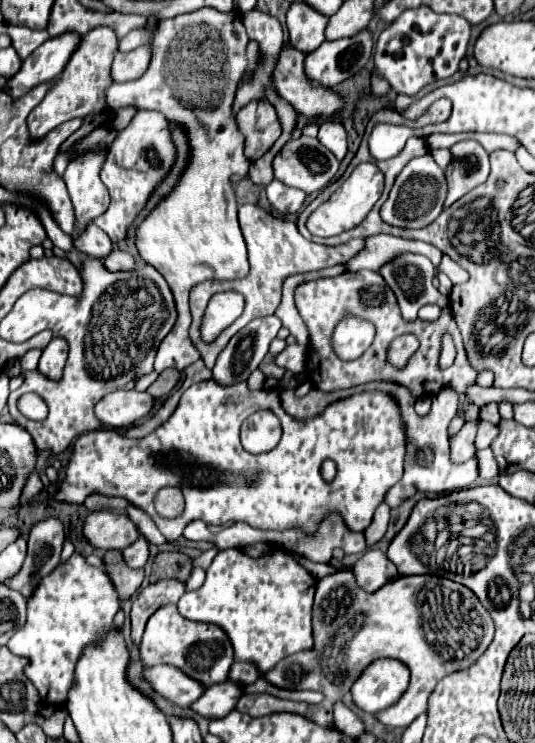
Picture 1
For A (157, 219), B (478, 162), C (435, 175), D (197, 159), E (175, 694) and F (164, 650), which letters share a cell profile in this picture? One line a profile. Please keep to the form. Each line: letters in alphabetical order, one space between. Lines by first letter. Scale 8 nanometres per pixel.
A D
B
C
E
F

